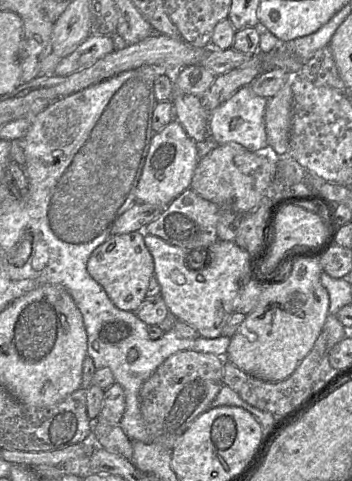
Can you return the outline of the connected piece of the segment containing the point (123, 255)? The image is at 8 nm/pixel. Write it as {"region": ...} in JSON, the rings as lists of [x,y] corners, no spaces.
{"region":[[[144,229],[111,235],[93,250],[87,270],[117,308],[135,312],[145,300],[149,280],[154,275],[154,261],[144,242]]]}

